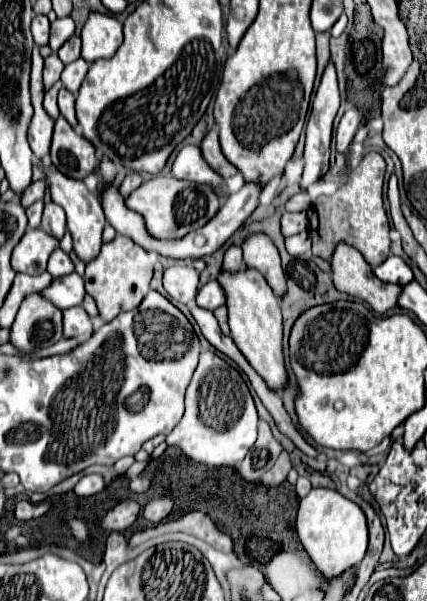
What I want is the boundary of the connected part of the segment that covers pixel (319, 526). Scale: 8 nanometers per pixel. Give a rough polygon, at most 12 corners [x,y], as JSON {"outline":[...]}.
{"outline":[[337,490],[301,498],[295,526],[325,578],[367,552],[365,514]]}

